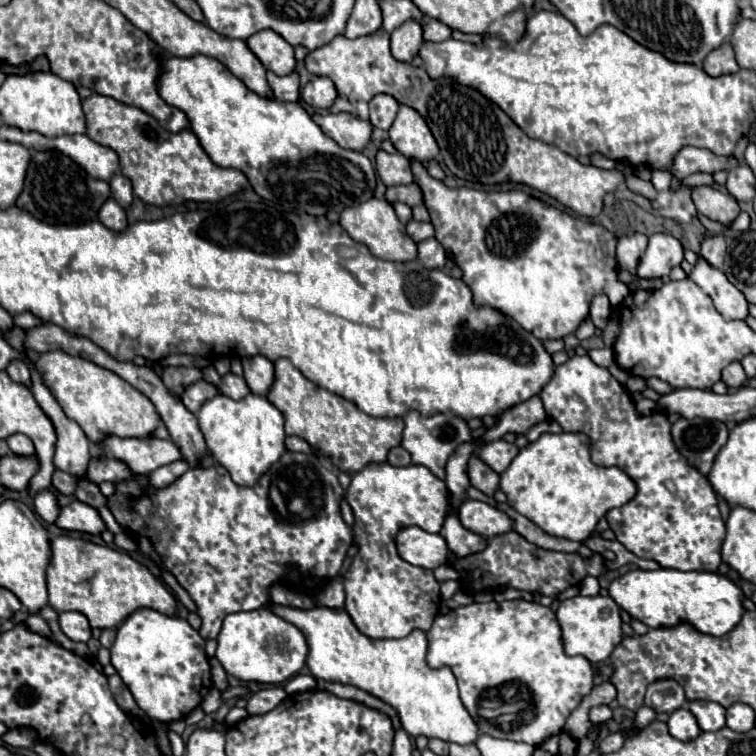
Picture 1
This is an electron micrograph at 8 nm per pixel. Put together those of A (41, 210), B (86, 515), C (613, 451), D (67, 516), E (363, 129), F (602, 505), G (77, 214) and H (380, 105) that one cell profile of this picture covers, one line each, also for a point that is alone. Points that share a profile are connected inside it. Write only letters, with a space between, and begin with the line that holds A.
A G
B D
C
E
F
H

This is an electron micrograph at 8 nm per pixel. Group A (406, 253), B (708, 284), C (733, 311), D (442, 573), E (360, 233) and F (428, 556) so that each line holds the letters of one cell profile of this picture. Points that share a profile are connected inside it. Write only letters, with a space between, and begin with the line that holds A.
A E
B C
D
F

